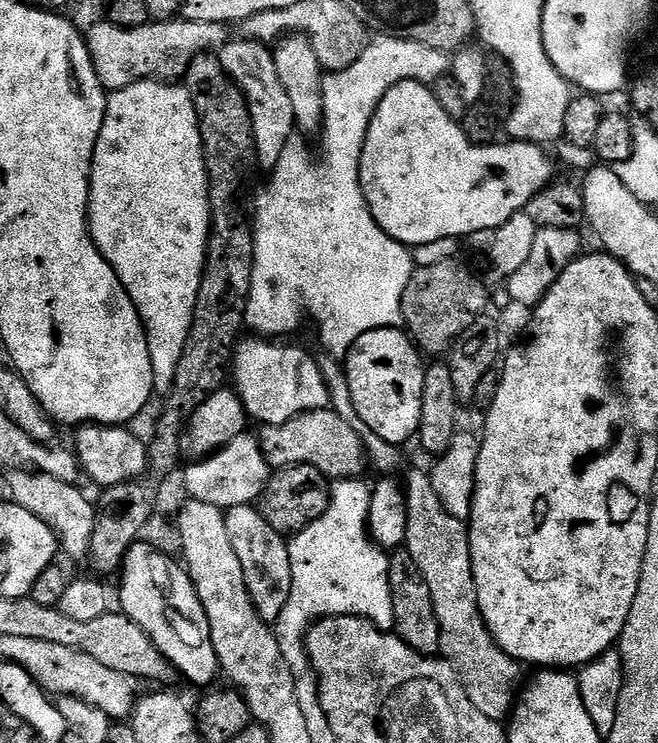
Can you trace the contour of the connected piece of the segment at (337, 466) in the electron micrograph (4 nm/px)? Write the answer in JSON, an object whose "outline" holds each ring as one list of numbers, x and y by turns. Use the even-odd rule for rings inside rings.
{"outline":[[331,407,303,412,301,416,290,418,290,422,270,424,259,430,262,454,276,470,290,468,294,464,305,464,314,466,314,470,335,482,363,477,364,467,367,469,370,464,361,429,353,421,333,412]]}

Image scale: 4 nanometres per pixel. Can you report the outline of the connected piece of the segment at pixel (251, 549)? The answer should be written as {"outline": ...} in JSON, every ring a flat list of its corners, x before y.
{"outline":[[243,504,227,509,225,520,230,542,234,545,234,554,238,554,238,562,242,562,246,586,258,614,263,620,275,622,290,598,292,549,289,541,285,533,274,530,263,513,253,505]]}

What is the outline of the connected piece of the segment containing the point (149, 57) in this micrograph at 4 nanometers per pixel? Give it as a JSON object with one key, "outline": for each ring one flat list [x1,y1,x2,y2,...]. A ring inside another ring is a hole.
{"outline":[[173,18,163,22,149,22,137,28,123,28,111,22,96,24,87,29,86,39,98,82,109,93,134,86,143,80,176,82,187,77,190,62,202,54,212,54,230,39,229,29,214,22,194,22]]}

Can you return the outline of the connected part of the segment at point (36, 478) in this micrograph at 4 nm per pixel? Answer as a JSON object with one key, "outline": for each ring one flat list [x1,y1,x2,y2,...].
{"outline":[[12,470,8,475,8,492,11,503,30,510,38,518,42,518,56,533,59,547,72,560,89,559,92,550,92,535,96,525,97,505,92,504,79,491,77,485,67,484,45,472,35,470]]}

